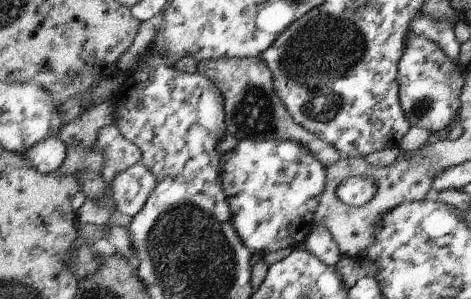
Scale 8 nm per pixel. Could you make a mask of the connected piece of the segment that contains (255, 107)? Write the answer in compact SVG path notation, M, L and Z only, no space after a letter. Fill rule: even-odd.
M224 56L200 60L197 64L197 72L211 79L212 83L215 83L216 87L219 88L223 95L227 133L234 135L236 139L296 140L312 151L327 168L343 157L335 147L295 122L294 117L284 107L282 100L275 91L274 75L262 57L237 58L236 56Z

